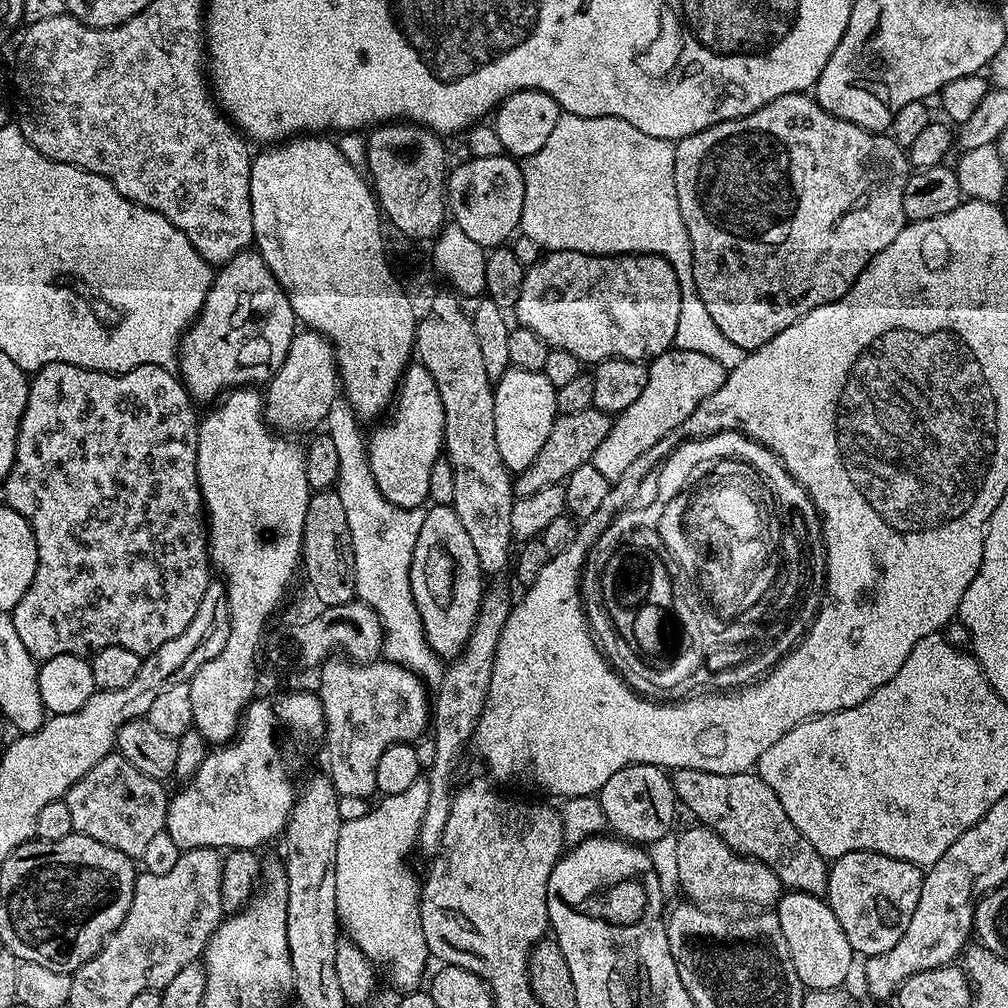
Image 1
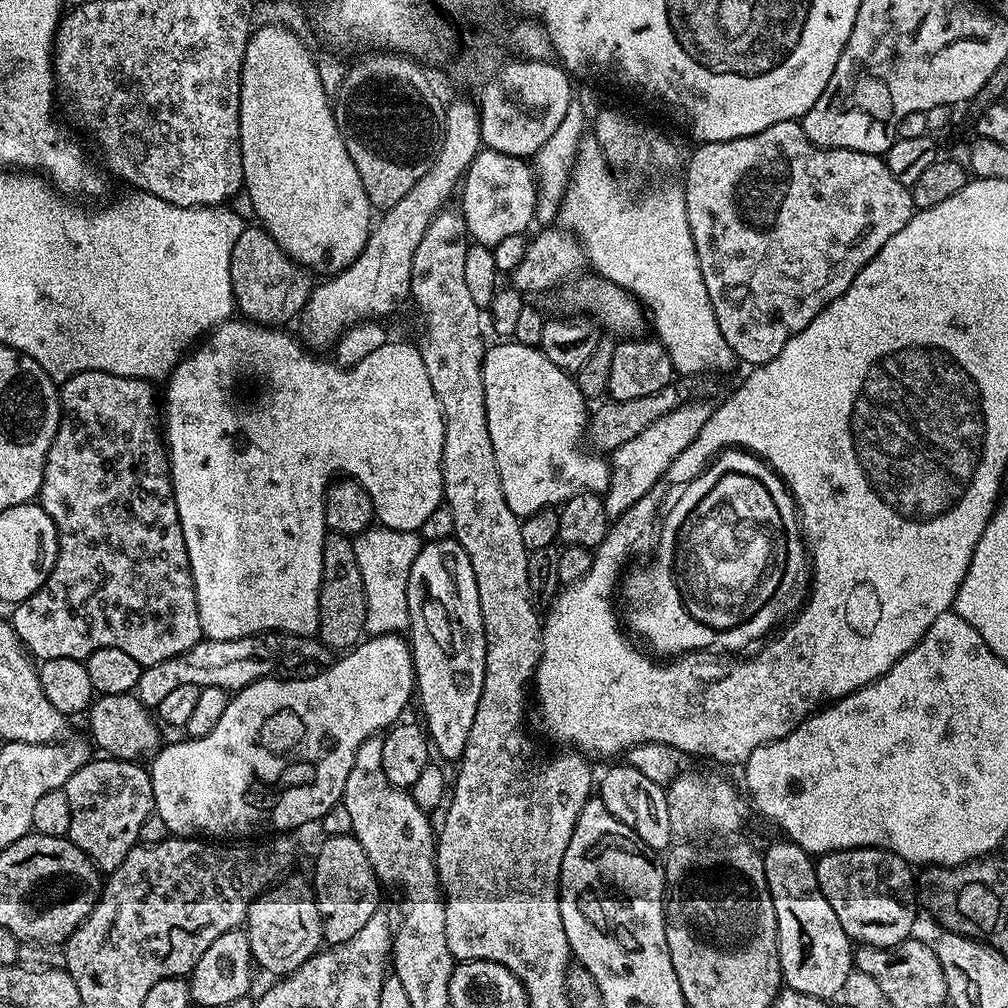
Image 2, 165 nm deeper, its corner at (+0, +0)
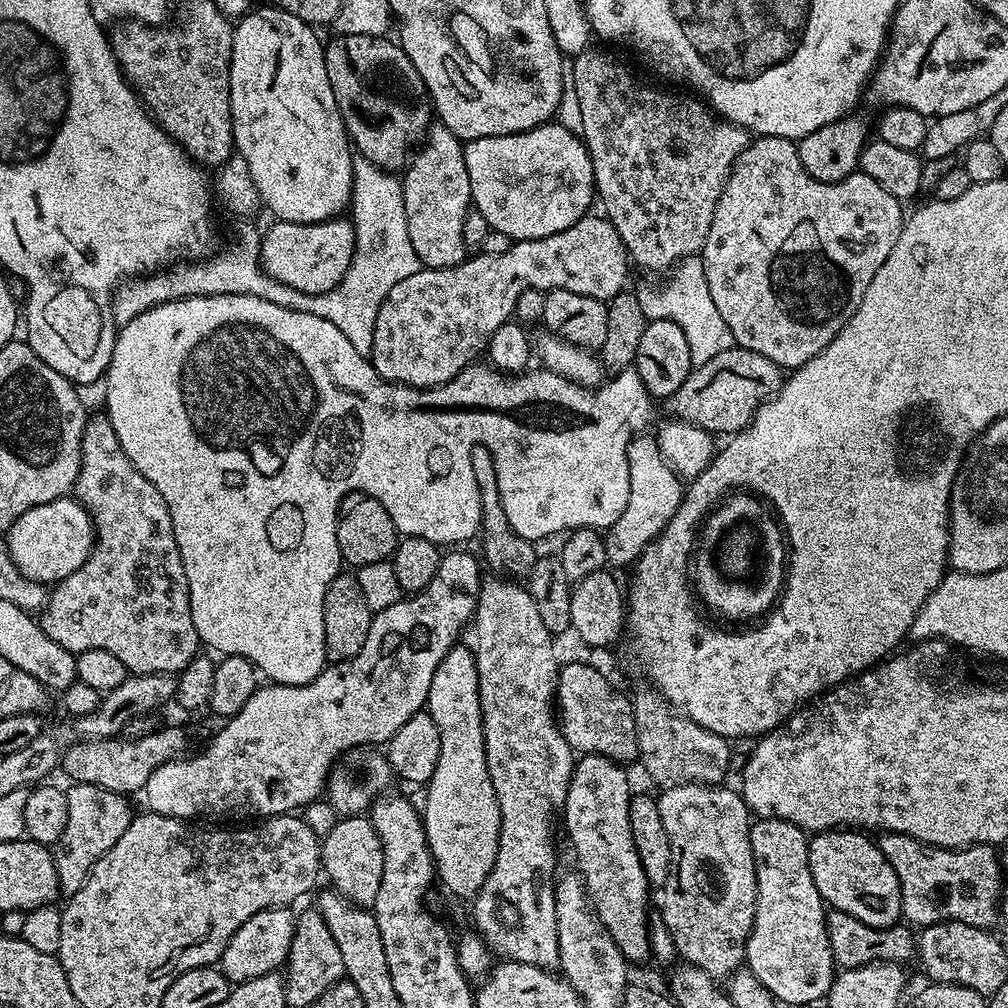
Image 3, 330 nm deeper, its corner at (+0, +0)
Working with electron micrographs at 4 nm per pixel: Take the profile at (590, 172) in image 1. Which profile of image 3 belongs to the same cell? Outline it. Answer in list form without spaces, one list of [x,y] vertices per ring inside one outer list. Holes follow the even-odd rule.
[[[699,255],[688,256],[661,280],[664,280],[661,284],[639,293],[642,314],[648,320],[669,320],[677,326],[682,326],[686,342],[690,342],[690,358],[693,365],[710,362],[710,358],[722,354],[722,350],[733,347],[730,326],[726,326],[722,314],[718,314],[718,306],[714,306],[714,298],[710,298],[704,261]]]

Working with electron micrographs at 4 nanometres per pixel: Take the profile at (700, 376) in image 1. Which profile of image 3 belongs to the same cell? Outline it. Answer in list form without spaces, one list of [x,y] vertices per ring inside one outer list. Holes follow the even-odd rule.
[[[640,434],[628,444],[628,477],[630,478],[630,498],[626,502],[626,510],[606,530],[604,545],[606,546],[606,558],[608,564],[614,566],[621,560],[622,563],[631,565],[639,560],[641,552],[645,551],[663,532],[665,526],[672,521],[674,514],[678,510],[682,499],[682,480],[677,476],[675,470],[668,465],[660,453],[660,446],[655,439],[648,434]]]

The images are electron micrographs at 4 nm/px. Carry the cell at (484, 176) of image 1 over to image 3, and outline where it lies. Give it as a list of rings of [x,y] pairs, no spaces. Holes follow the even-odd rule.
[[[559,122],[540,124],[518,134],[483,136],[464,144],[466,174],[470,174],[470,190],[475,211],[486,218],[489,229],[517,240],[546,238],[566,230],[583,216],[589,215],[588,208],[594,204],[594,174],[588,148],[577,133],[571,132]]]

